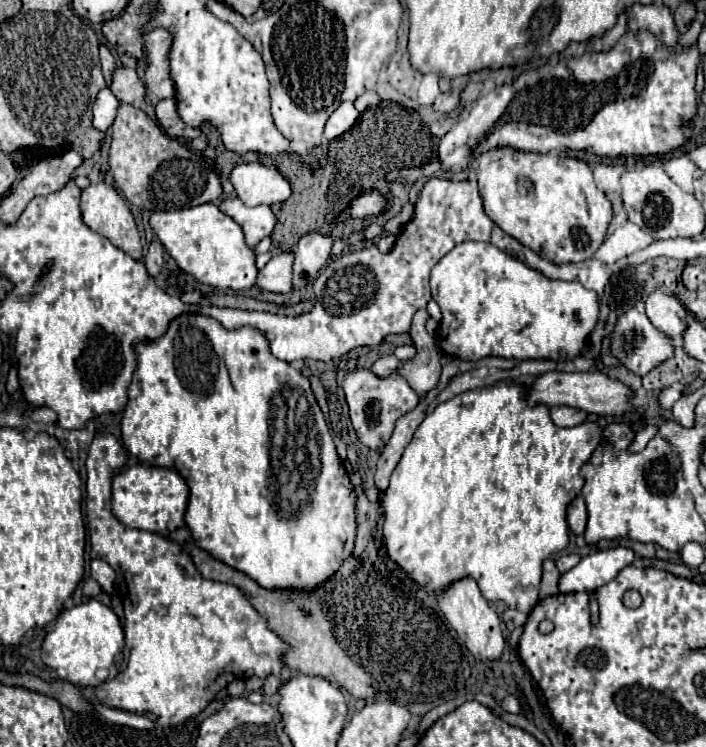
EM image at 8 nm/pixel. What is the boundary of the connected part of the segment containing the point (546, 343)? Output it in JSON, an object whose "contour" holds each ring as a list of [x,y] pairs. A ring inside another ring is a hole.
{"contour":[[[464,242],[448,252],[430,274],[432,300],[442,310],[442,322],[436,332],[436,342],[442,352],[464,358],[480,360],[486,356],[502,358],[574,358],[580,354],[586,344],[586,336],[594,330],[598,320],[598,294],[588,292],[580,282],[552,280],[544,278],[538,270],[532,270],[528,264],[504,254],[492,244],[484,242]]]}

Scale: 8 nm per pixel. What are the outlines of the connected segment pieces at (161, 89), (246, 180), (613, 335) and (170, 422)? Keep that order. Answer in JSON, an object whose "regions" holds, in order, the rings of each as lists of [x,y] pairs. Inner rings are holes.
{"regions":[[[[156,28],[144,38],[148,50],[148,68],[144,82],[152,96],[174,98],[176,86],[172,86],[172,76],[168,74],[168,50],[172,48],[172,32],[168,28]]],[[[242,162],[238,164],[230,180],[238,198],[246,206],[260,206],[260,204],[276,204],[284,202],[292,194],[290,182],[276,170],[274,166],[266,166],[260,162]]],[[[630,308],[616,320],[614,330],[610,332],[610,354],[620,360],[622,366],[632,370],[638,376],[646,376],[650,370],[660,366],[662,362],[674,358],[674,340],[668,338],[662,330],[656,330],[648,316],[640,308]]],[[[184,312],[176,316],[164,336],[156,340],[142,340],[134,346],[136,352],[136,370],[132,374],[132,382],[128,386],[128,404],[122,416],[122,442],[130,450],[130,454],[138,456],[144,464],[174,468],[182,474],[190,488],[190,502],[186,510],[186,524],[192,536],[198,540],[198,546],[210,552],[214,558],[222,560],[224,564],[248,574],[264,588],[302,588],[312,590],[330,578],[340,564],[352,554],[354,538],[356,538],[356,520],[354,520],[354,506],[356,494],[354,486],[348,480],[346,468],[340,462],[332,436],[328,432],[326,420],[322,410],[312,394],[310,380],[302,376],[302,372],[294,370],[288,362],[282,362],[272,356],[268,340],[260,330],[252,326],[242,326],[236,330],[224,328],[220,322],[206,314],[198,312]]]]}

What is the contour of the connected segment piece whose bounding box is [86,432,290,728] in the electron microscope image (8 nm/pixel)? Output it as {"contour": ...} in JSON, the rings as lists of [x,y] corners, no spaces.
{"contour":[[[96,432],[86,460],[86,516],[92,546],[90,556],[110,564],[118,576],[118,596],[122,600],[126,618],[124,634],[126,646],[130,648],[126,670],[116,674],[114,680],[106,680],[96,686],[96,696],[104,706],[110,708],[136,714],[152,712],[156,716],[156,726],[164,728],[200,714],[214,700],[214,696],[236,678],[248,680],[252,676],[280,676],[284,668],[284,654],[290,650],[290,646],[268,628],[266,618],[248,602],[238,586],[202,578],[196,566],[192,566],[192,558],[180,550],[178,542],[168,542],[168,538],[156,532],[128,528],[112,514],[112,478],[124,472],[126,460],[128,454],[124,446],[112,434]]]}

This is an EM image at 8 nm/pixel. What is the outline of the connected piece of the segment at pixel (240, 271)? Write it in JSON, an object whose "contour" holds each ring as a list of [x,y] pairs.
{"contour":[[[214,202],[176,212],[154,212],[150,216],[150,224],[176,264],[202,284],[234,292],[256,286],[256,252],[244,242],[240,226]]]}

